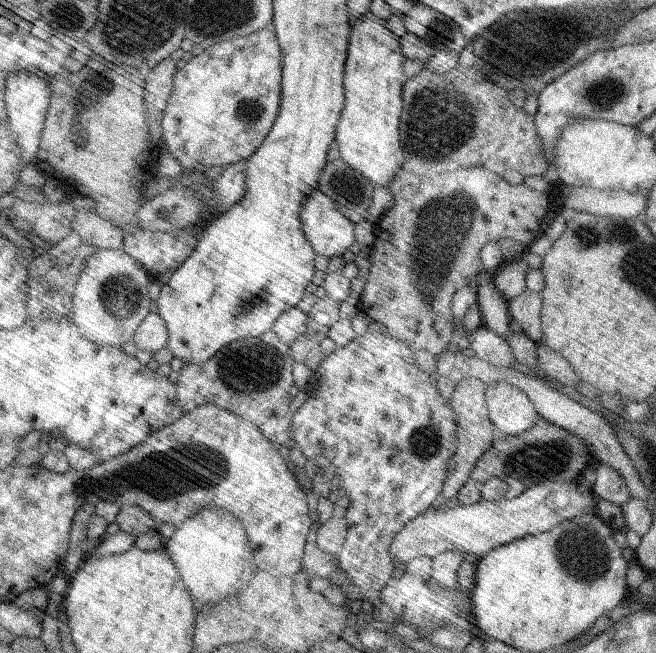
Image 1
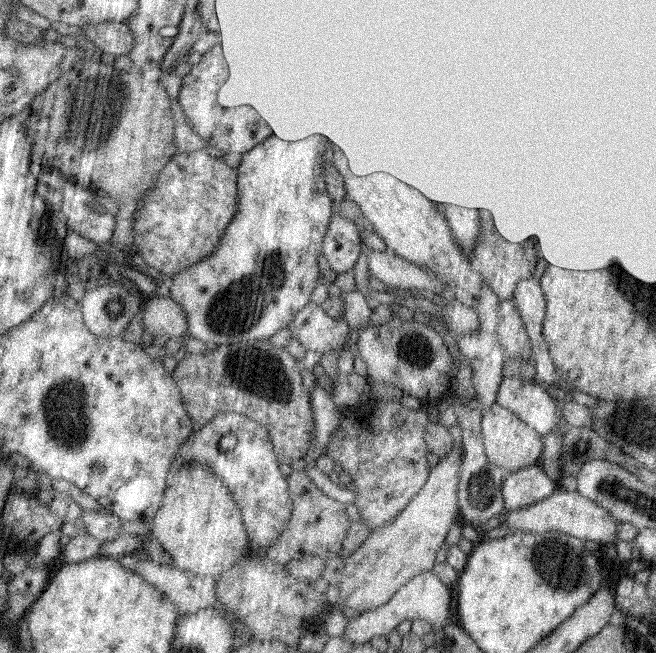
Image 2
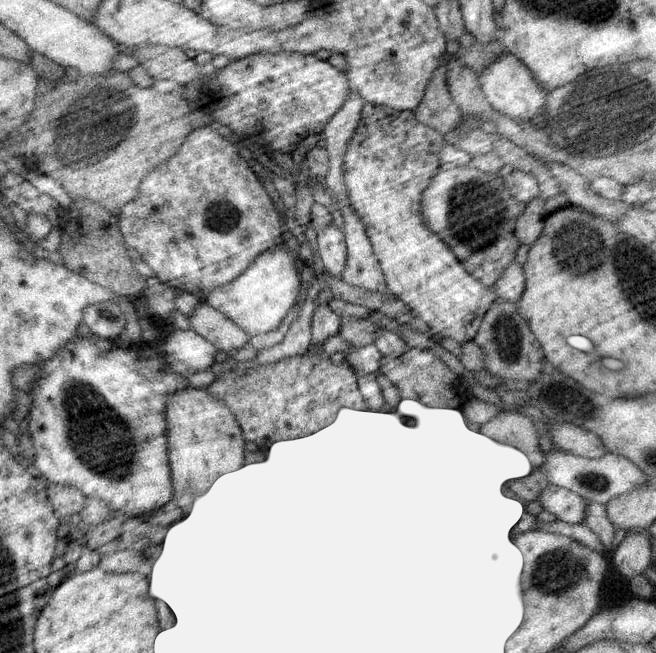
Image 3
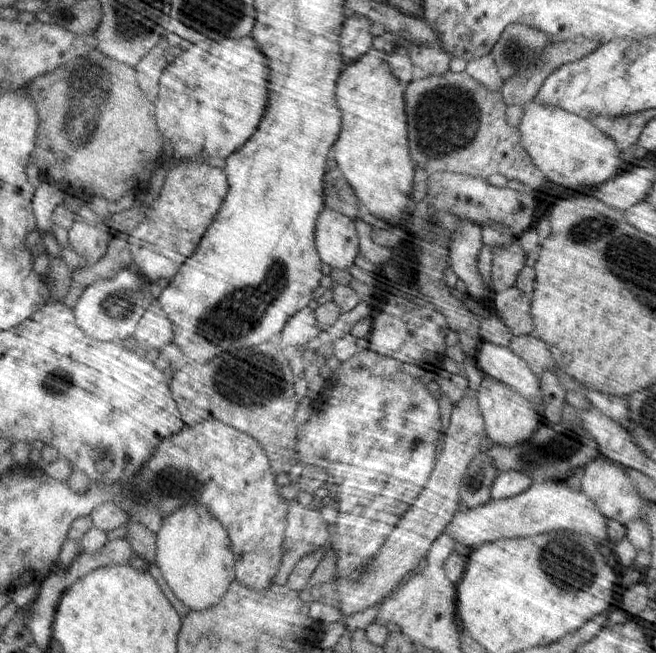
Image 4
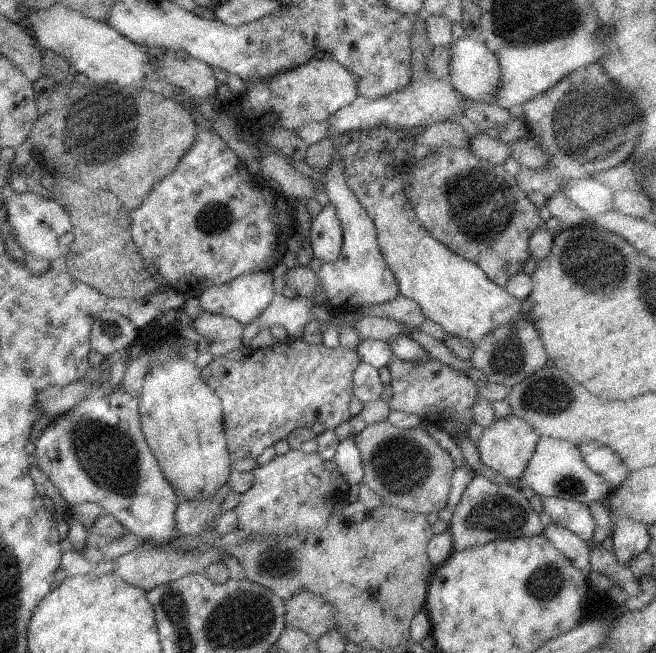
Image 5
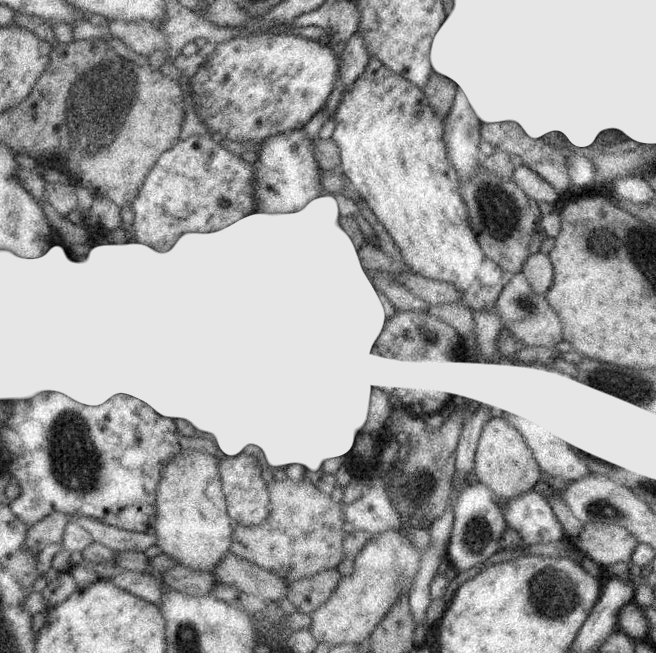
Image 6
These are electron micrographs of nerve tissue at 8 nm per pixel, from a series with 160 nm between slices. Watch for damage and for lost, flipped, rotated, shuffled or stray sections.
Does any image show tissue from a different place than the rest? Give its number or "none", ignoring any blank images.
none

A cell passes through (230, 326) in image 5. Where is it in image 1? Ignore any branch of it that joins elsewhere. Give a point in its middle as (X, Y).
(154, 335)

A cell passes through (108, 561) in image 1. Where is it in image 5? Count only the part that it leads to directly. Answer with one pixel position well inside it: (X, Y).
(96, 643)

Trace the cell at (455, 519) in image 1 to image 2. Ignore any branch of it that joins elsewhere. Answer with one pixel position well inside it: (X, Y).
(562, 512)

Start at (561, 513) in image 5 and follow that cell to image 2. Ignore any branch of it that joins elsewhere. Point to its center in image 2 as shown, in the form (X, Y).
(523, 487)

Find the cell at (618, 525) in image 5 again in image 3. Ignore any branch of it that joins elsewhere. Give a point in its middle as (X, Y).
(634, 555)

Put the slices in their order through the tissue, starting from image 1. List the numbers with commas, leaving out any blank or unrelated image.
1, 4, 2, 6, 3, 5

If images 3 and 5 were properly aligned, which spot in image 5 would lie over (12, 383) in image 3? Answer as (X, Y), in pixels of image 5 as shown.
(12, 401)

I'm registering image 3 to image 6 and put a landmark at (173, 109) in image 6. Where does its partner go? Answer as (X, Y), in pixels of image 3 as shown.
(172, 118)

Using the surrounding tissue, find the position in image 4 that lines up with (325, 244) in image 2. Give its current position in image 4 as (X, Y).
(323, 249)

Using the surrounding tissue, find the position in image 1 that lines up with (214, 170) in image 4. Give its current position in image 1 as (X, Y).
(222, 175)

